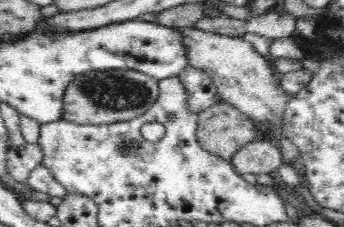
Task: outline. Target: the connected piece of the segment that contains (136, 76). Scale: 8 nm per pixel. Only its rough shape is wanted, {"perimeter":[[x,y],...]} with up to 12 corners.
{"perimeter":[[136,70],[76,76],[62,120],[110,124],[158,100],[159,80]]}

